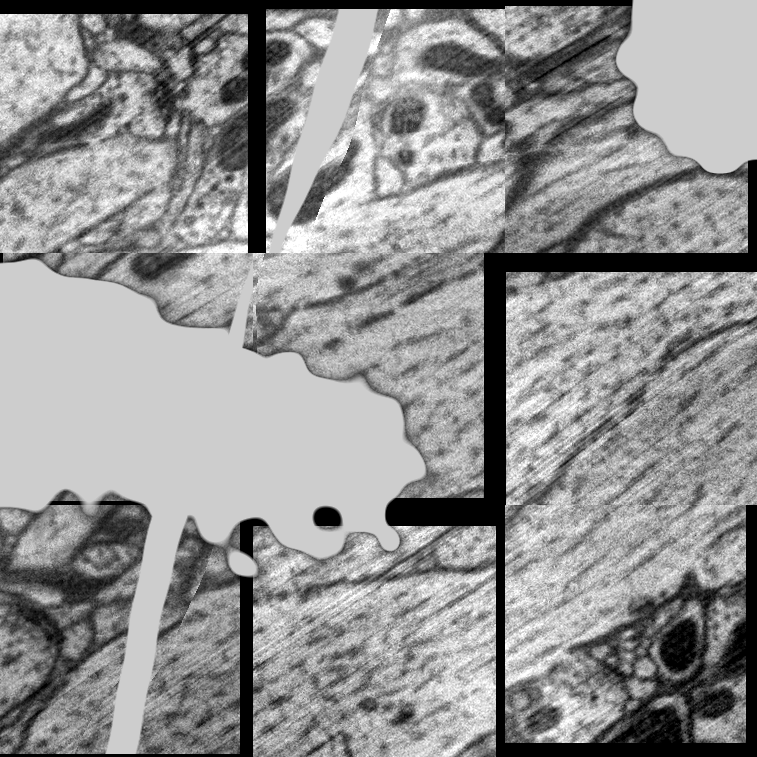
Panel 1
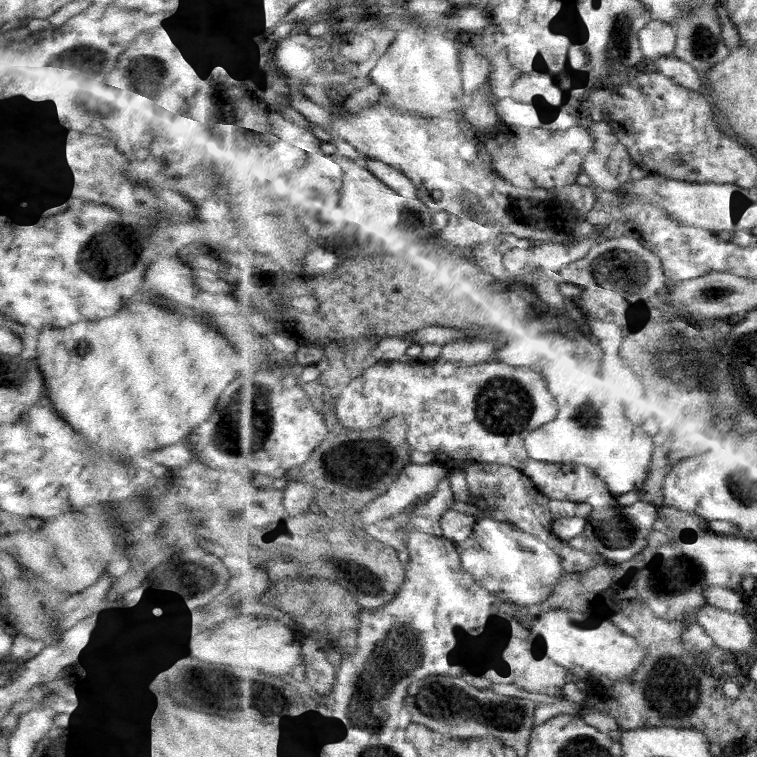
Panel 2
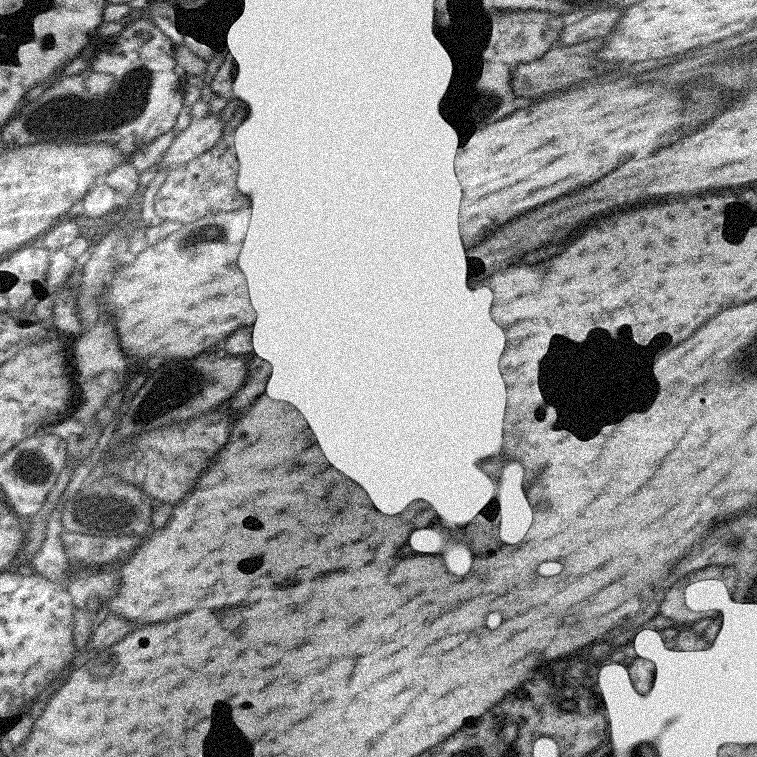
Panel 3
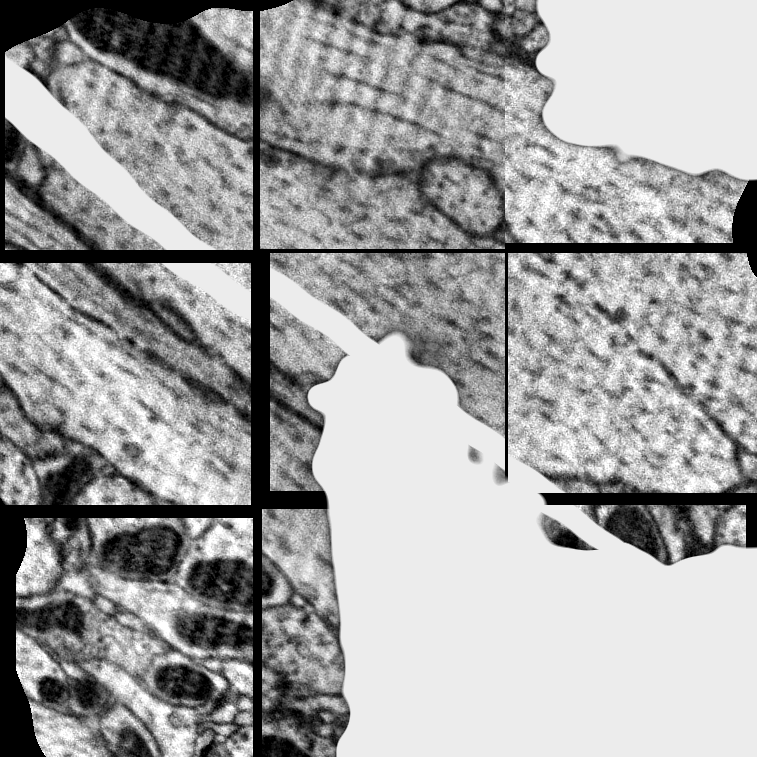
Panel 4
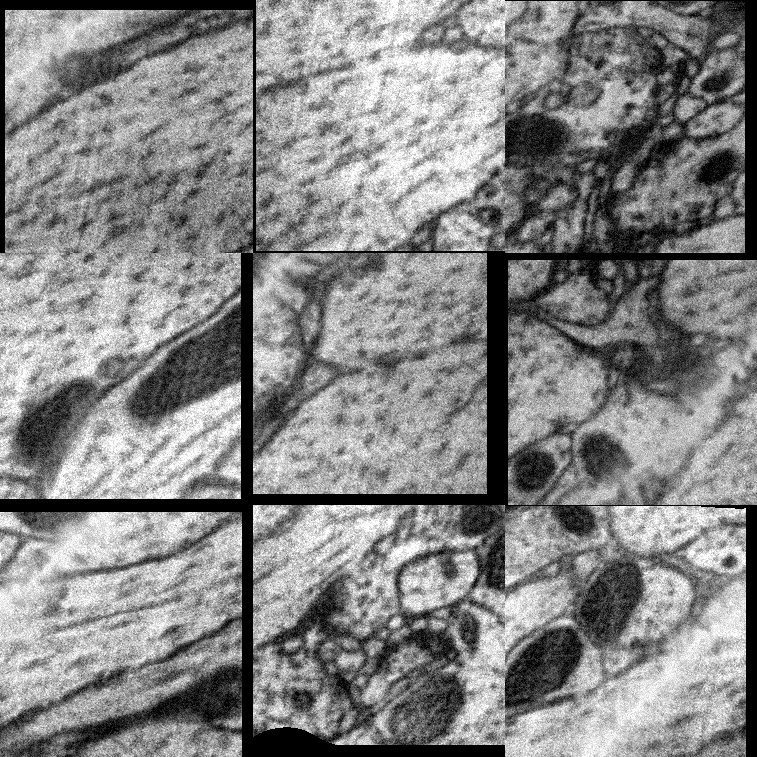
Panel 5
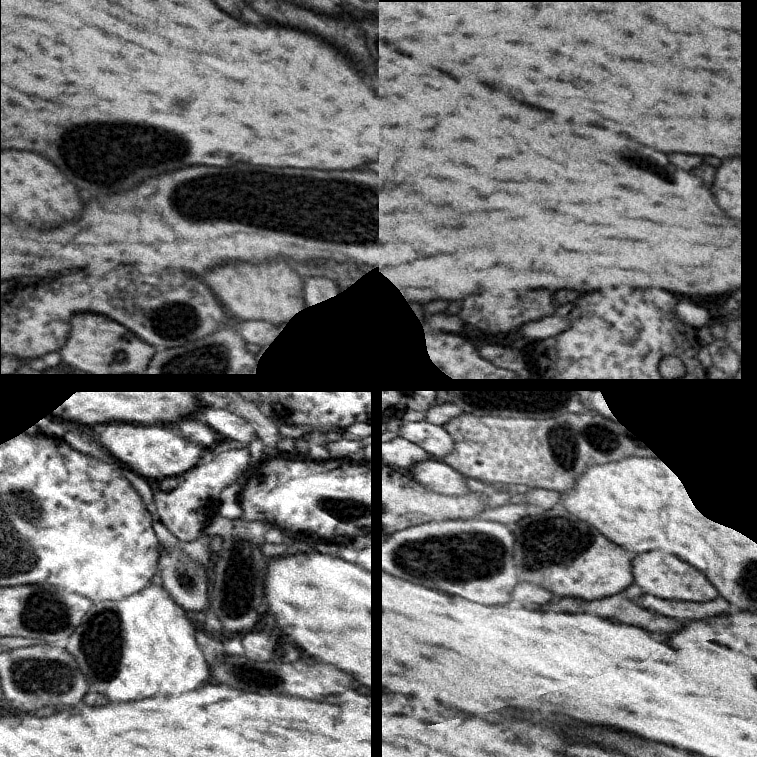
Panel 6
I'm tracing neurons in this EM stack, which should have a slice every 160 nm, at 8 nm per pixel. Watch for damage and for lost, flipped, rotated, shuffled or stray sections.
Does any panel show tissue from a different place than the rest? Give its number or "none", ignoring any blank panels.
2

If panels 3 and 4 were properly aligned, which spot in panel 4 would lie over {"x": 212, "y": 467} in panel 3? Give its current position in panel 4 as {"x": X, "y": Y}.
{"x": 550, "y": 454}

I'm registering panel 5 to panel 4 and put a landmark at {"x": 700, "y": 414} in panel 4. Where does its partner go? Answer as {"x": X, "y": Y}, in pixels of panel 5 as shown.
{"x": 411, "y": 346}

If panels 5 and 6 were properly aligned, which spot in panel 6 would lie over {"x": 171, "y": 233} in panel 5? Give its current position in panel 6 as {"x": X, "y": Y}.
{"x": 716, "y": 99}

